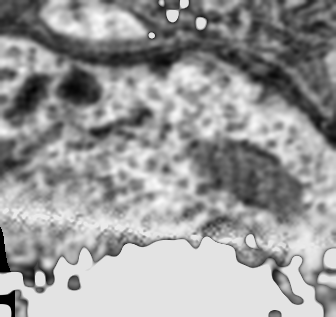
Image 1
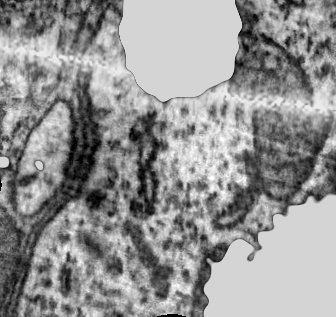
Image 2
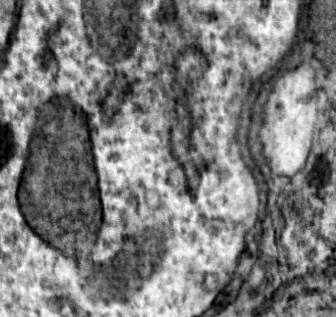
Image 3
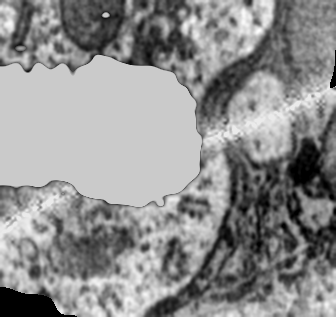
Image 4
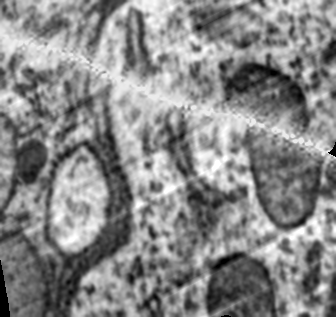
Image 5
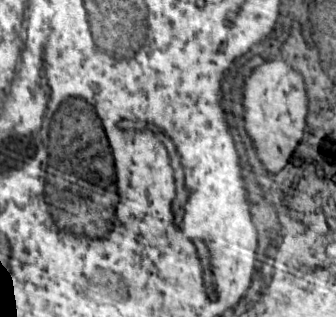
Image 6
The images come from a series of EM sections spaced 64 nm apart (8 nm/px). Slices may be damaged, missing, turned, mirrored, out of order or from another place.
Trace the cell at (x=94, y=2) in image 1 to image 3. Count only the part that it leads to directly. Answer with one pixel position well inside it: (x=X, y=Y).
(x=290, y=114)

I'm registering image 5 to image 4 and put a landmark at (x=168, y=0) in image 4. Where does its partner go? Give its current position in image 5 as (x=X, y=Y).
(x=166, y=313)

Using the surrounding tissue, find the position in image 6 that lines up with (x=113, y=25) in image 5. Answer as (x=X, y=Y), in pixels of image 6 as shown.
(x=239, y=282)

